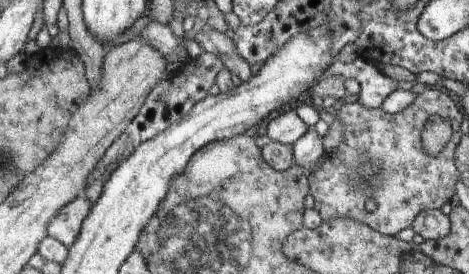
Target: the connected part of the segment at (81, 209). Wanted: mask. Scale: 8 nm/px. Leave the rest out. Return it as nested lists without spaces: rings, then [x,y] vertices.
[[[84,196],[78,197],[52,219],[48,225],[49,236],[70,248],[79,239],[84,221],[90,216],[93,206],[94,203]]]

